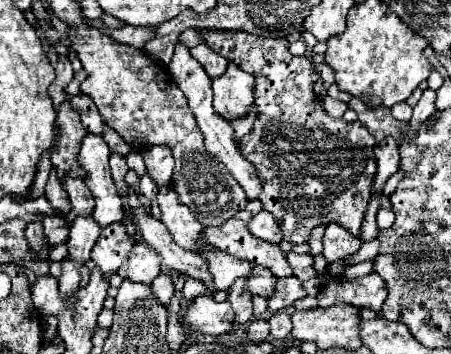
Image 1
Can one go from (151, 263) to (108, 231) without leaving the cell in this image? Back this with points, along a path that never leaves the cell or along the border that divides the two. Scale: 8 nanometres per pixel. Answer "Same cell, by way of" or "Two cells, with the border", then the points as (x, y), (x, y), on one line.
Two cells, with the border (117, 273), (118, 269), (133, 255), (133, 250), (135, 249), (135, 246), (137, 244), (140, 244), (141, 242)

